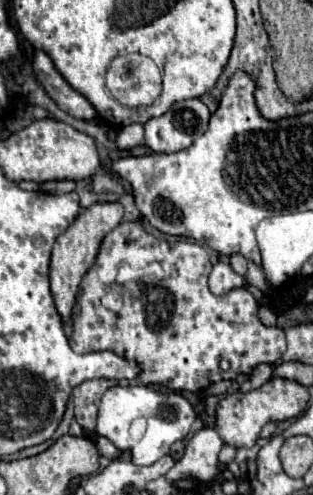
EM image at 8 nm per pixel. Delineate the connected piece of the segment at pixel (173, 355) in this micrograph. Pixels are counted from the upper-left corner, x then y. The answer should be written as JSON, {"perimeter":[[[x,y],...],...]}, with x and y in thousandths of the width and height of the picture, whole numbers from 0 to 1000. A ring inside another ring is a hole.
{"perimeter":[[[441,446],[383,451],[364,467],[339,475],[326,487],[319,511],[307,519],[300,539],[275,552],[243,616],[230,636],[230,677],[224,677],[224,701],[249,713],[288,713],[288,709],[326,709],[326,705],[364,705],[383,721],[403,721],[415,729],[435,729],[454,754],[422,770],[390,770],[390,778],[524,778],[550,790],[613,790],[645,794],[677,774],[696,774],[709,766],[754,766],[754,758],[799,758],[812,741],[837,733],[882,733],[901,713],[914,709],[914,685],[907,669],[888,661],[850,661],[824,640],[824,608],[812,596],[780,584],[741,584],[741,592],[722,596],[684,596],[665,584],[665,552],[677,543],[665,511],[633,495],[607,487],[511,487],[486,475],[473,475]],[[390,531],[422,535],[479,535],[505,531],[518,539],[511,556],[473,556],[447,568],[377,576],[371,552]],[[351,588],[377,588],[390,600],[390,620],[377,628],[358,628],[326,616],[326,600]],[[703,725],[735,729],[735,745],[709,749],[696,729]]]}

